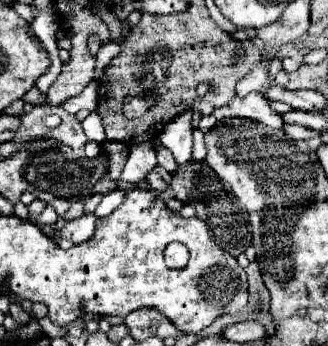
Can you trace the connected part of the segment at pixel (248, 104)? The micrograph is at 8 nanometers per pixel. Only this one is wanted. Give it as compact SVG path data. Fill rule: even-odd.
M234 94L234 98L228 104L214 108L214 116L218 120L234 118L234 116L252 118L270 128L282 128L280 116L266 104L266 98L262 94L248 94L248 98L240 98L238 94Z

